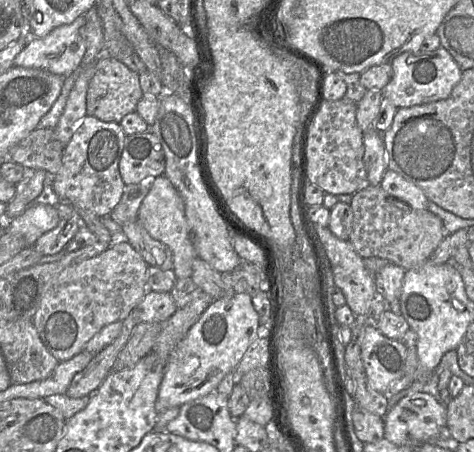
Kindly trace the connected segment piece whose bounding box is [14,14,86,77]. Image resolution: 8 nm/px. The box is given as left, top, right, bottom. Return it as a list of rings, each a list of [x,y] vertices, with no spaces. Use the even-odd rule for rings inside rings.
[[[85,14],[72,23],[53,29],[47,36],[36,38],[14,59],[14,66],[38,68],[63,77],[71,75],[80,65],[86,52]]]

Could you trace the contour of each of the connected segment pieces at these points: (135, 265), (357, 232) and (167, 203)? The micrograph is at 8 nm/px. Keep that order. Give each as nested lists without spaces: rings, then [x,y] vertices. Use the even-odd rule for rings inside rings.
[[[115,239],[115,242],[109,246],[109,248],[103,251],[98,256],[82,261],[81,263],[66,268],[58,275],[51,278],[43,288],[41,301],[39,308],[32,318],[33,325],[37,330],[39,337],[46,347],[46,349],[59,361],[64,362],[76,354],[82,352],[88,343],[88,341],[104,326],[114,323],[116,321],[123,321],[138,305],[138,303],[144,297],[147,291],[147,280],[148,280],[148,265],[141,255],[126,241],[126,239]]]
[[[367,185],[353,194],[352,231],[349,241],[362,258],[379,257],[402,267],[405,271],[426,262],[447,233],[441,219],[428,209],[415,210],[398,200],[380,185]]]
[[[164,174],[156,177],[145,196],[138,220],[152,238],[168,246],[173,253],[173,272],[177,279],[189,278],[192,275],[192,264],[197,252],[192,241],[192,233],[185,216],[182,197]]]

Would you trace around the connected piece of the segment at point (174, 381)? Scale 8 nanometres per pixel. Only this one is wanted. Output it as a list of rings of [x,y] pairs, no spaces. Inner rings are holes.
[[[235,293],[232,296],[215,299],[172,350],[158,390],[156,413],[169,407],[180,407],[216,391],[221,380],[235,370],[246,351],[258,339],[258,327],[259,315],[254,309],[250,295]]]

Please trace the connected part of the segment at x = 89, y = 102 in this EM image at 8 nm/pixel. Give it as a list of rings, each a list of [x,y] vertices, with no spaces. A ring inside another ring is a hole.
[[[102,57],[96,61],[96,71],[92,77],[86,96],[86,113],[103,122],[120,123],[124,116],[136,112],[136,107],[144,93],[139,74],[132,71],[113,57]]]

